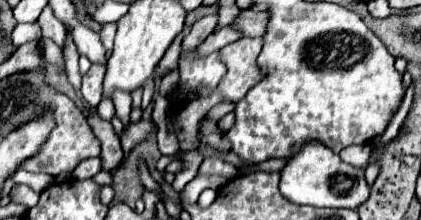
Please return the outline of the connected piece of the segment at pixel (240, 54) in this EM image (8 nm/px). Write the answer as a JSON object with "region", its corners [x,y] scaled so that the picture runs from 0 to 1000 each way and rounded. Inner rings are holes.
{"region":[[[577,168],[525,223],[525,268],[539,295],[539,341],[511,414],[525,414],[534,459],[572,459],[596,395],[606,395],[625,332],[610,295],[610,259],[625,214],[625,168]]]}

